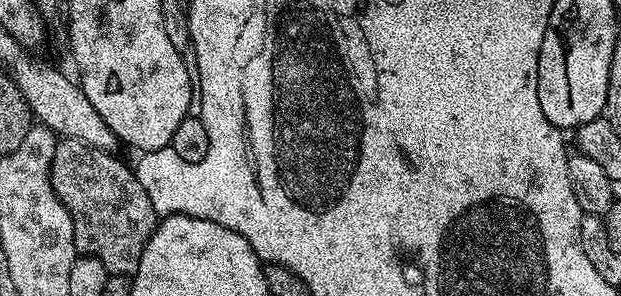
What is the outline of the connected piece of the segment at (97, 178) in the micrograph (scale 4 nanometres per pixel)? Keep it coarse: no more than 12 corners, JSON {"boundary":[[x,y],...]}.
{"boundary":[[60,138],[50,180],[74,244],[138,272],[158,215],[115,153]]}

